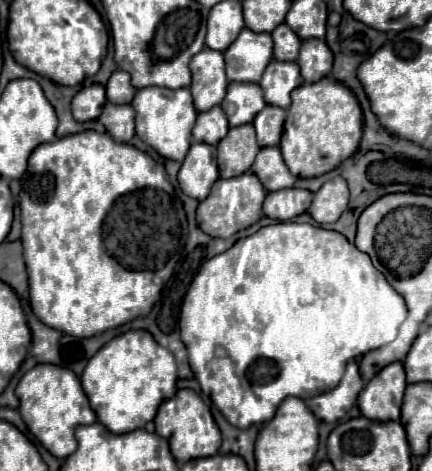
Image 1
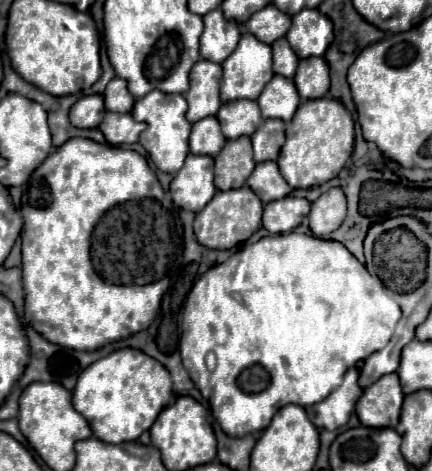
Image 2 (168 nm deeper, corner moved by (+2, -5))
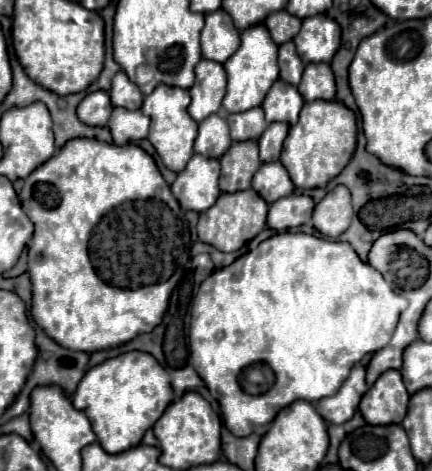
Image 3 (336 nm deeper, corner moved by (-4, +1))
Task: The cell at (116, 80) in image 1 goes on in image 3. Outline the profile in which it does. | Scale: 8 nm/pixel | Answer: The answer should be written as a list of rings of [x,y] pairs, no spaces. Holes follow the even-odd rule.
[[[120,70],[114,78],[112,78],[112,88],[110,88],[110,100],[114,106],[122,106],[128,110],[138,110],[142,106],[144,94],[140,92],[140,88],[136,84],[132,84],[128,80],[128,76]]]

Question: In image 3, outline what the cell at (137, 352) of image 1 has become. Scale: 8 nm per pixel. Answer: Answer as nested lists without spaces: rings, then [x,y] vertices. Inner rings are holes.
[[[138,350],[124,352],[90,368],[72,396],[72,404],[86,412],[100,446],[108,454],[118,454],[130,446],[138,446],[144,432],[154,426],[170,402],[172,388],[168,374],[152,354]]]

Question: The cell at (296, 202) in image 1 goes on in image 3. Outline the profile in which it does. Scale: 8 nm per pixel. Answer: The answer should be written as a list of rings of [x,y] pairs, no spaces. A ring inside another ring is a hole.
[[[290,194],[270,204],[268,226],[276,232],[298,228],[310,220],[312,210],[314,210],[314,200],[310,196]]]

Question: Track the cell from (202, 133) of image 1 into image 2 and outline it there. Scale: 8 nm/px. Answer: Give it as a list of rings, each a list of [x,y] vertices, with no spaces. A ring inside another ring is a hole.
[[[208,116],[204,120],[198,120],[192,124],[190,134],[190,152],[192,154],[206,154],[216,156],[226,144],[226,138],[220,132],[220,124],[214,116]]]

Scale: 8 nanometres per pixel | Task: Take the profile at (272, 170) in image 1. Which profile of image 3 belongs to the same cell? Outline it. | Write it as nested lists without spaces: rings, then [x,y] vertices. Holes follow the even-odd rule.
[[[264,162],[260,170],[254,174],[252,188],[268,204],[294,192],[294,184],[290,182],[290,176],[286,174],[286,168],[280,162]]]

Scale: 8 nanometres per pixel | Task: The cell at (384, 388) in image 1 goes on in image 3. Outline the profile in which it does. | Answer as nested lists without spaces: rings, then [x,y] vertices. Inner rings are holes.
[[[386,370],[362,396],[360,412],[368,424],[400,424],[410,394],[398,370]]]

